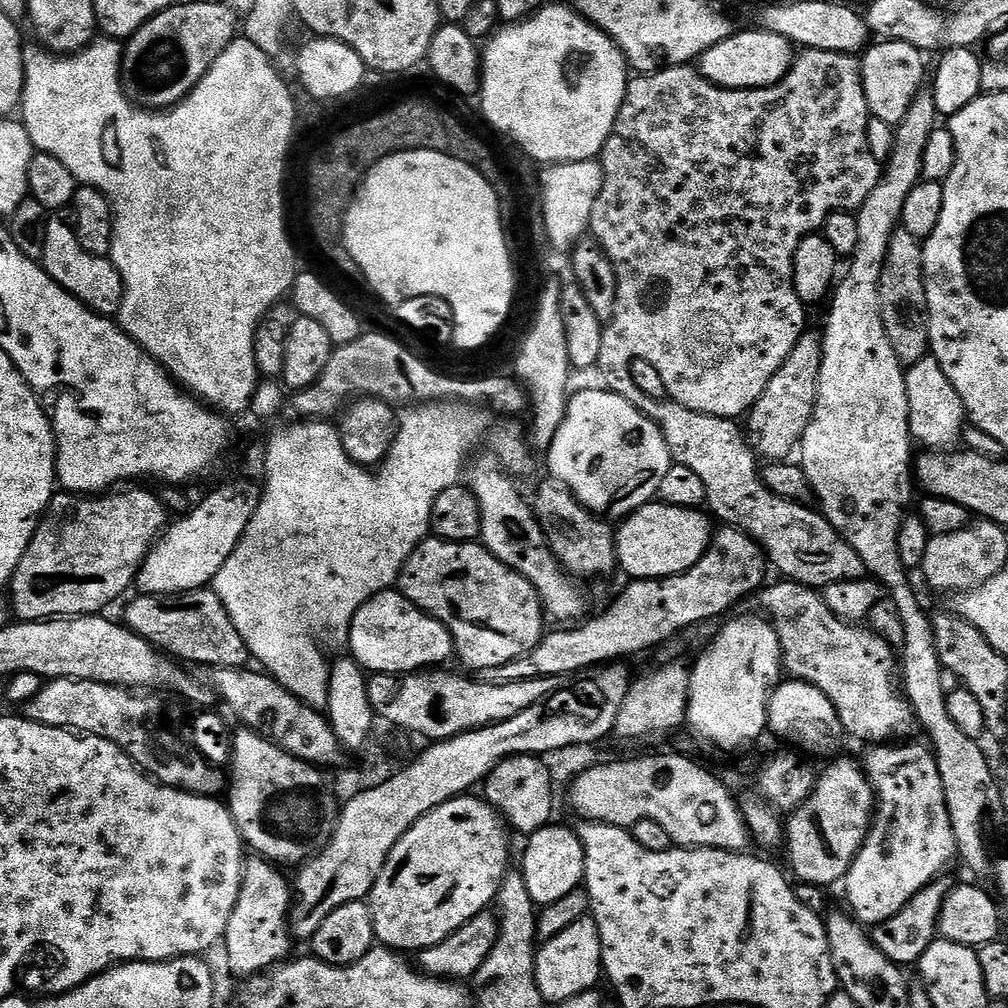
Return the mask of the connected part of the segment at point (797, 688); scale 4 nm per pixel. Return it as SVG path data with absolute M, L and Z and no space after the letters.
M791 678L785 679L773 687L772 696L768 700L767 731L773 732L778 739L785 740L788 743L785 745L791 746L809 757L839 757L841 755L840 747L843 746L844 740L846 741L846 733L834 710L834 702L830 702L830 698L826 698L826 694L822 694L822 690L818 690L818 686L808 684L805 680Z

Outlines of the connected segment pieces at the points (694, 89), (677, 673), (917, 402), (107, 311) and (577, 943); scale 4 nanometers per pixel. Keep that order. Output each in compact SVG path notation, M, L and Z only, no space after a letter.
M813 48L801 51L793 59L791 70L768 88L719 88L702 75L699 67L687 64L663 68L661 72L633 75L628 82L622 110L618 110L614 130L598 157L604 177L598 202L594 202L590 225L591 239L599 244L614 266L620 295L614 306L614 318L604 324L602 354L598 354L598 365L605 368L605 378L625 377L636 360L650 362L662 377L670 399L686 406L686 410L727 420L747 414L758 398L762 398L766 386L770 386L770 378L778 374L786 358L790 358L790 350L794 350L798 338L802 338L806 331L806 305L798 298L792 277L794 254L801 240L819 233L830 214L855 213L862 202L870 198L870 190L878 186L882 164L870 154L870 142L866 142L869 119L860 60L850 52Z
M664 664L653 670L649 676L640 676L628 685L626 699L622 701L622 710L618 710L615 739L620 740L656 740L667 732L676 732L685 727L688 719L688 695L690 694L689 665Z
M931 354L911 365L905 376L907 405L910 409L908 425L913 439L929 451L948 452L955 449L963 439L963 426L966 422L962 400L942 368Z
M56 214L51 217L46 226L46 246L42 261L45 270L62 286L62 290L69 292L78 302L82 302L91 312L99 316L116 318L120 315L120 303L124 297L124 283L118 270L112 265L108 256L95 256L82 246L76 237L76 229L72 227L63 215Z
M586 915L574 926L566 926L562 934L543 941L536 954L536 981L545 1005L559 1006L574 994L593 991L602 980L602 942L598 926L591 915Z

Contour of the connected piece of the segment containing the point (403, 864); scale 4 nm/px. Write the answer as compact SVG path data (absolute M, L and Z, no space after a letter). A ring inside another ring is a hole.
M476 794L455 796L450 802L442 802L442 806L418 818L418 822L402 834L394 850L390 850L368 895L366 903L372 915L376 940L383 947L401 954L419 954L430 946L438 946L438 942L450 938L450 934L470 922L470 918L485 911L495 901L500 885L510 871L508 836L509 829L500 813Z

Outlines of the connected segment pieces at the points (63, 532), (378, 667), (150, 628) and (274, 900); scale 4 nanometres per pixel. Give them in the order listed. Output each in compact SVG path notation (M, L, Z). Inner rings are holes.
M128 486L111 494L57 494L48 503L48 509L36 527L22 562L12 575L10 599L12 614L17 621L35 622L73 616L94 616L103 613L127 588L136 583L136 575L146 554L156 543L170 520L155 491L147 492L140 486Z
M399 590L380 592L372 596L354 614L348 628L346 645L351 659L355 660L365 673L385 672L393 678L401 674L415 674L421 670L432 670L444 666L454 656L452 635L442 622L410 602Z
M211 587L195 588L178 594L162 594L161 596L136 594L133 597L122 617L123 623L134 635L142 637L147 644L152 644L169 657L177 661L185 660L185 662L180 661L185 665L200 664L199 666L210 668L242 668L249 663L246 642L242 642L242 634L234 630L234 622L226 614L226 606L222 606L222 598L218 598L218 594Z
M252 858L244 865L244 877L230 922L224 931L230 970L233 977L259 976L289 959L294 937L288 927L288 914L292 910L293 889L275 863L263 858Z

